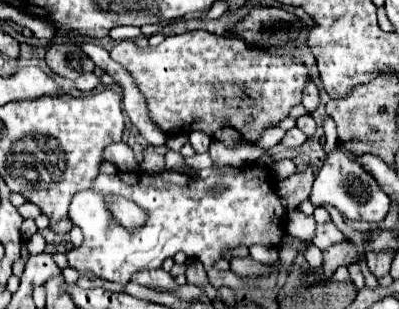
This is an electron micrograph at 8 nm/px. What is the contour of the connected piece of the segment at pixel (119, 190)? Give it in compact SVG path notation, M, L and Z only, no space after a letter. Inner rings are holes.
M245 166L233 176L213 176L205 180L189 178L187 174L169 170L159 174L99 174L93 182L93 188L87 188L87 192L77 192L69 204L69 218L72 222L77 222L85 236L81 248L77 250L79 266L75 266L75 250L67 254L69 266L81 274L91 272L105 280L127 284L131 274L139 270L161 268L165 258L171 258L177 252L185 252L187 258L199 260L205 266L205 272L215 288L227 286L233 292L253 288L271 290L275 288L279 268L271 268L271 272L259 278L241 278L233 272L221 272L215 268L215 262L223 258L223 252L227 248L251 248L255 244L277 248L281 244L287 226L287 212L281 206L279 196L273 194L275 188L269 174L271 172L259 166ZM107 196L125 196L133 200L147 212L149 220L133 232L121 228L105 204ZM93 212L97 212L97 216L91 216Z

